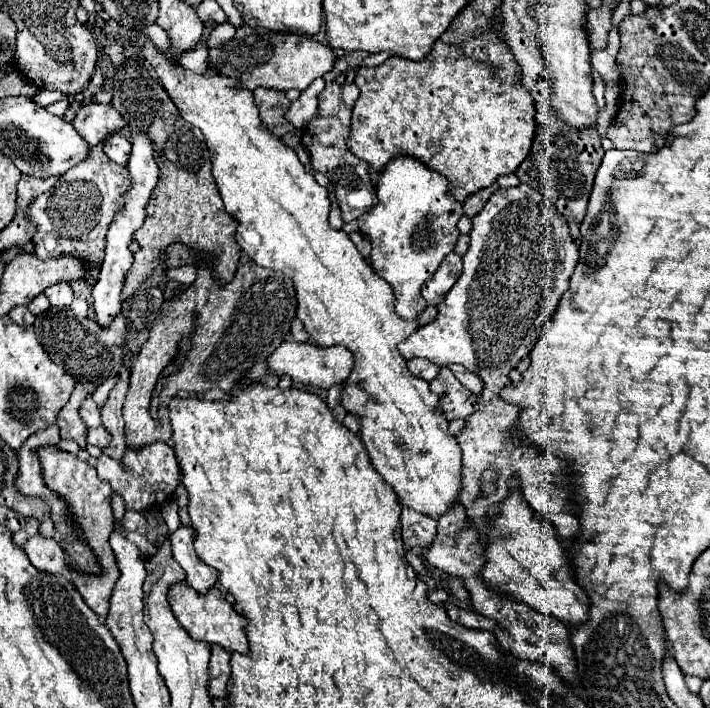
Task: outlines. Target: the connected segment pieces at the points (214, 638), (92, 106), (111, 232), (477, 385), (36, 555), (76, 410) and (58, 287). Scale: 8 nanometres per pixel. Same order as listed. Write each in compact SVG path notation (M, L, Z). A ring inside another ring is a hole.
M180 582L180 584L174 584L170 588L168 602L170 602L172 612L174 612L176 620L180 622L180 626L194 640L202 640L202 642L208 642L208 644L218 644L218 646L222 646L230 652L240 652L240 654L248 652L248 640L244 636L244 626L246 626L248 620L242 614L238 614L232 608L232 604L228 604L224 600L224 596L220 594L220 588L214 586L206 596L200 596L186 582Z
M88 102L78 110L76 118L72 120L72 126L88 142L88 146L94 148L106 138L106 134L124 128L126 122L118 114L118 110L114 110L114 106Z
M134 132L132 134L132 156L128 162L128 170L130 170L130 190L126 190L126 206L120 210L118 216L114 216L114 222L108 228L106 234L106 256L102 262L102 270L98 274L98 282L94 286L94 310L96 310L96 320L100 326L108 326L114 316L120 312L120 290L122 290L122 282L124 282L124 274L130 270L132 266L132 252L128 250L128 244L132 242L132 234L142 226L144 216L146 216L146 206L150 202L150 194L158 182L158 166L154 162L152 156L152 142L144 132Z
M450 364L448 368L454 372L454 376L456 376L456 378L458 378L470 392L474 392L476 396L482 394L482 390L484 390L484 382L482 382L476 374L472 374L472 372L468 372L468 370L462 372L462 366L460 366L460 364Z
M36 534L28 538L28 542L24 544L24 552L28 554L32 566L36 566L42 572L48 572L48 574L66 574L68 572L66 554L54 538L44 538Z
M88 382L88 384L76 384L68 404L64 406L64 410L58 414L58 428L60 428L60 438L72 438L80 444L80 448L86 448L86 434L88 434L88 426L84 424L84 420L80 418L80 406L82 402L96 390L96 384Z
M60 282L60 284L54 284L50 288L44 290L44 296L50 300L52 306L56 308L64 308L64 306L70 306L72 300L74 300L74 290L68 282Z

